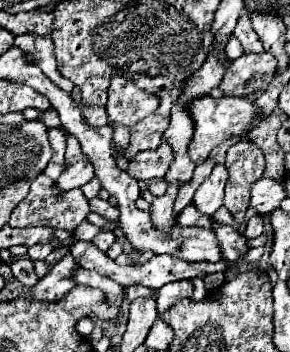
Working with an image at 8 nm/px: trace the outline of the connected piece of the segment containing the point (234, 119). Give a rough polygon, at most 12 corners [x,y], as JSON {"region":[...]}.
{"region":[[210,95],[188,105],[198,165],[254,119],[252,101]]}

